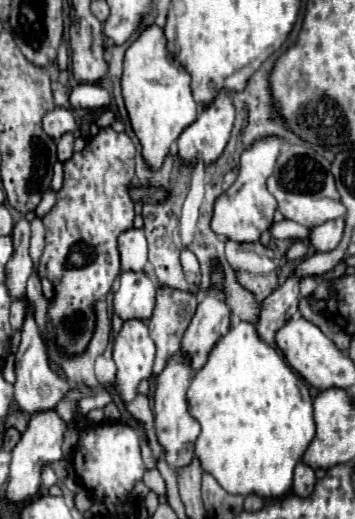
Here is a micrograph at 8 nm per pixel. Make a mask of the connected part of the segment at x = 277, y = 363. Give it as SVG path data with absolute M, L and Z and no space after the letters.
M238 322L218 340L204 368L192 376L188 386L188 412L202 426L194 444L194 456L202 470L212 474L226 492L240 496L256 494L268 500L280 498L292 490L294 466L302 460L302 454L314 438L312 398L306 382L300 380L282 354L258 338L254 324Z

